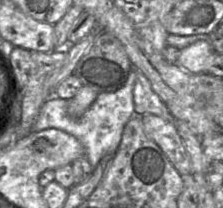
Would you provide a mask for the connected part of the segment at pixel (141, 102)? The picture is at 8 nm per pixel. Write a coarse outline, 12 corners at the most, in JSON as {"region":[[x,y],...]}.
{"region":[[136,72],[135,114],[152,114],[170,123],[175,118],[149,80]]}

